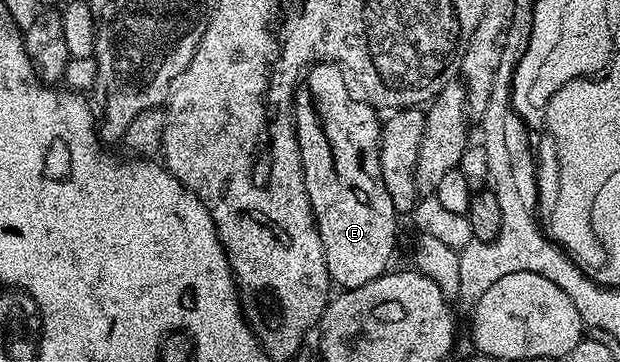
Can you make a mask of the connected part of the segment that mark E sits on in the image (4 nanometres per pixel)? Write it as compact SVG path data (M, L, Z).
M316 62L306 69L305 75L300 79L295 89L295 137L299 143L299 157L303 163L305 190L311 203L311 209L315 211L315 228L321 234L327 272L331 275L332 285L339 287L340 284L340 289L343 290L365 286L365 282L373 282L388 271L390 264L387 263L390 262L391 255L395 252L395 219L397 219L393 198L389 198L389 190L385 190L385 182L381 178L381 158L379 157L381 116L378 116L380 113L366 99L358 98L359 100L355 100L354 94L351 93L352 85L349 80L349 85L347 85L346 79L348 80L348 77L340 65L334 62Z

